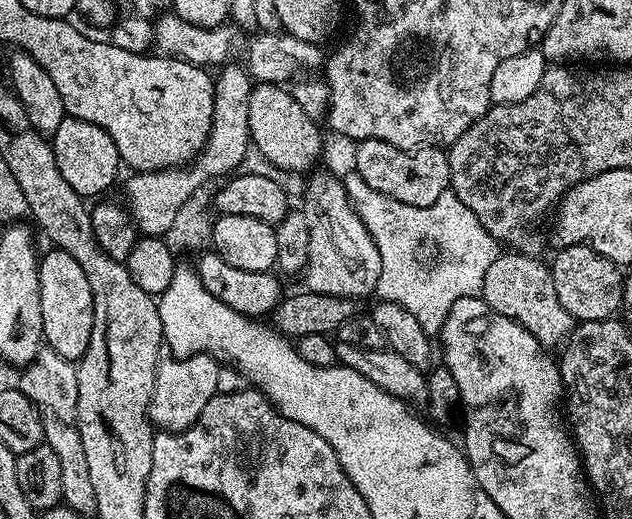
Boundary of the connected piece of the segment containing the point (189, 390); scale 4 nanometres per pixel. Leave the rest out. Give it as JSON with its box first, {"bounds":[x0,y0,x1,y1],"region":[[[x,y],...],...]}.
{"bounds":[149,352,220,432],"region":[[[206,352],[196,356],[180,358],[174,354],[163,354],[155,368],[155,385],[151,395],[149,419],[156,429],[165,432],[184,432],[193,427],[201,410],[217,395],[217,374],[220,361]]]}

